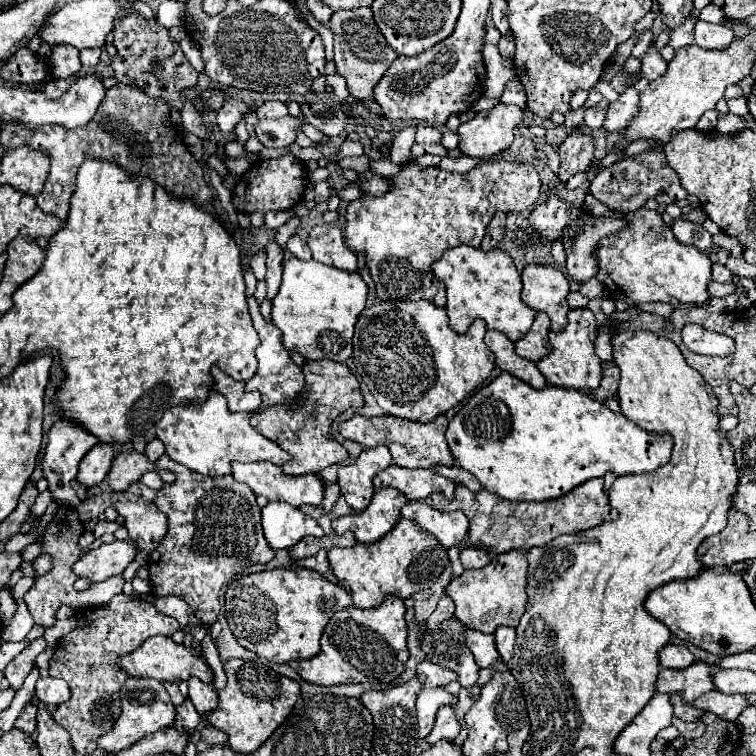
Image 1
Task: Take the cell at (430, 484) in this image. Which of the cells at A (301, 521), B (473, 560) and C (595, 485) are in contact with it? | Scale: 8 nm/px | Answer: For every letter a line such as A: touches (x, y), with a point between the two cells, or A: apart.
A: apart
B: apart
C: touches (444, 495)

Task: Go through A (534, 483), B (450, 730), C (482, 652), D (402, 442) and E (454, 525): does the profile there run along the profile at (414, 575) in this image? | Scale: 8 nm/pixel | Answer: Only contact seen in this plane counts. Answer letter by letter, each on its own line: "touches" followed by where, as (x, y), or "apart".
A: apart
B: apart
C: apart
D: apart
E: touches (426, 531)

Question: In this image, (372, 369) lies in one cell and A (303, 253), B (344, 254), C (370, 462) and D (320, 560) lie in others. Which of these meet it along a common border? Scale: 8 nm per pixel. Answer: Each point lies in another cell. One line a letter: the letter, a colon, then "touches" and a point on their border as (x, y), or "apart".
A: apart
B: apart
C: apart
D: apart

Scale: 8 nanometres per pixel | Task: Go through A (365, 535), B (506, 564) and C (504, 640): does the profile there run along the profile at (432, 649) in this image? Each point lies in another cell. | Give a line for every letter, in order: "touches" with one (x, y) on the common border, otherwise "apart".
A: apart
B: touches (461, 622)
C: apart

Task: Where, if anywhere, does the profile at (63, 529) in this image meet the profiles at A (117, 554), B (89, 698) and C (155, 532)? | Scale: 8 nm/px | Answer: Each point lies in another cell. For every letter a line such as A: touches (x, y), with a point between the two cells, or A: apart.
A: touches (74, 564)
B: touches (88, 607)
C: touches (78, 516)

